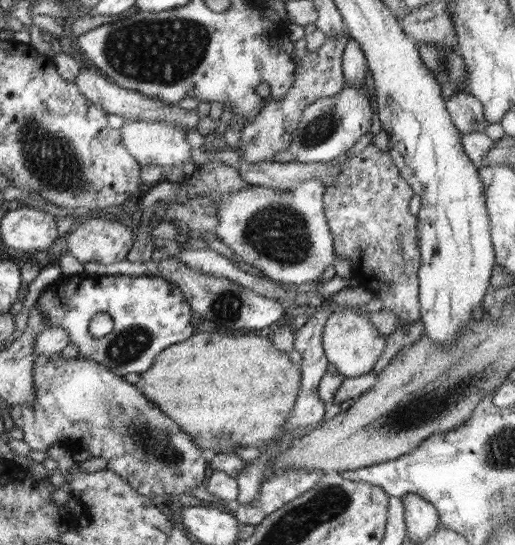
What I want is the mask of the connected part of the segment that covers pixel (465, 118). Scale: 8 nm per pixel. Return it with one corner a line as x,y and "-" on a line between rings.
457,92
445,101
445,106
453,123
461,133
485,131
490,124
481,101
467,92

